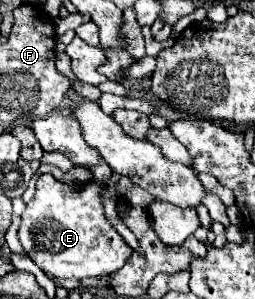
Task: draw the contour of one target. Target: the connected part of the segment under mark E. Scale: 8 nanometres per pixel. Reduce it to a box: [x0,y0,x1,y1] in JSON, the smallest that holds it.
[19,174,131,278]

